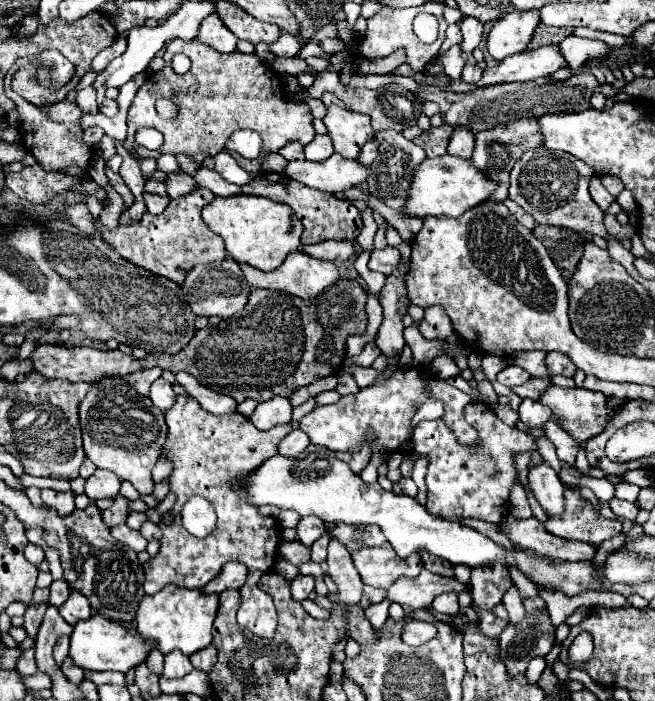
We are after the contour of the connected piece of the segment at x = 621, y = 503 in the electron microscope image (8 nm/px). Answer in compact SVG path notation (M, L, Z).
M612 498L610 500L610 508L612 508L612 512L618 518L632 520L632 522L634 522L634 518L638 514L638 504L632 504L632 502L626 502L626 500L618 500L618 498Z

